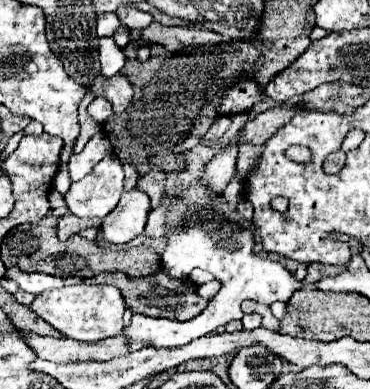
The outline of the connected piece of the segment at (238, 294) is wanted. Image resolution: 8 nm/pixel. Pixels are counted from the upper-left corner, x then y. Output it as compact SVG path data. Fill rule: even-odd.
M198 211L196 215L186 217L182 227L170 229L166 237L166 249L162 253L162 263L166 275L172 279L184 279L188 277L192 267L202 267L216 275L216 279L222 281L222 289L218 295L208 303L206 311L196 315L190 321L170 321L170 319L154 319L146 315L132 315L130 327L124 327L124 335L132 341L146 341L152 347L180 347L186 345L198 337L204 337L218 327L224 327L232 319L242 319L240 303L244 299L259 297L259 303L267 306L274 301L288 303L294 291L304 287L304 279L298 281L292 271L288 271L282 263L272 261L268 257L258 257L254 253L254 235L250 227L240 227L236 223L226 221L220 213L214 211Z

